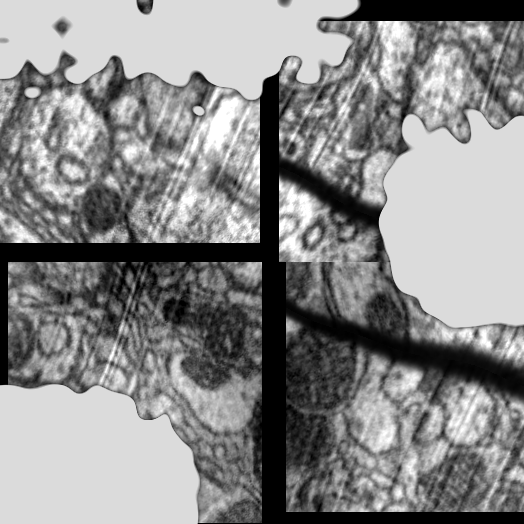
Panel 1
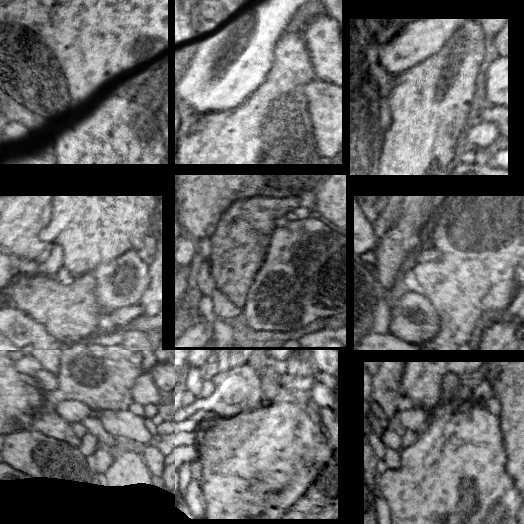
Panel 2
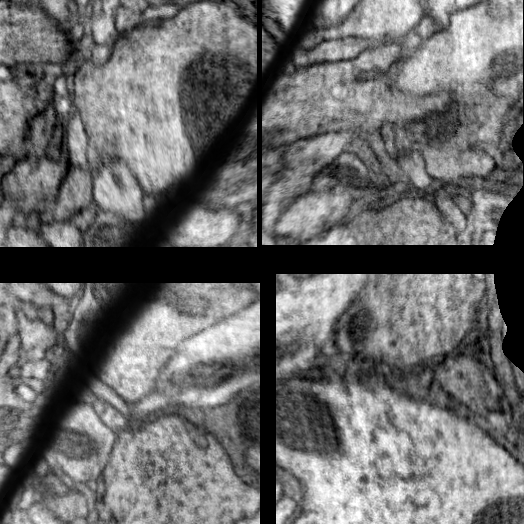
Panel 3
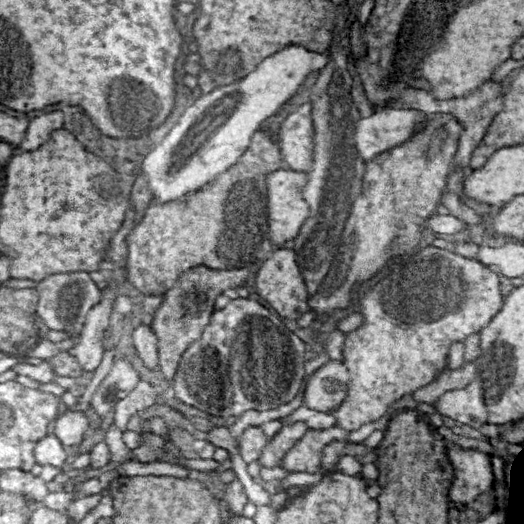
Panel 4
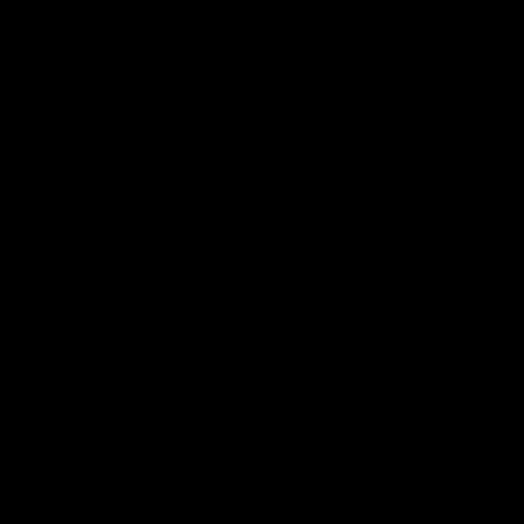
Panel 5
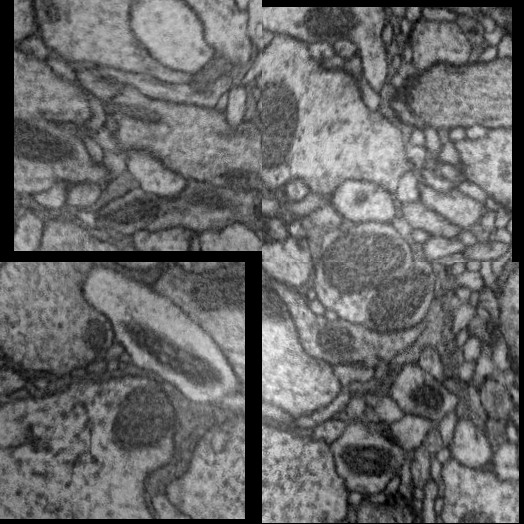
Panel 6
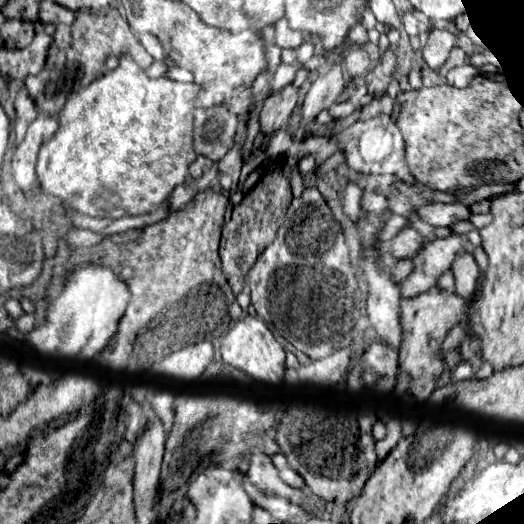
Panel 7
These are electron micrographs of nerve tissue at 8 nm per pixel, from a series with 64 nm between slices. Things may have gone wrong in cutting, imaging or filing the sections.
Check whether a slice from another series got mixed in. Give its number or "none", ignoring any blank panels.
1

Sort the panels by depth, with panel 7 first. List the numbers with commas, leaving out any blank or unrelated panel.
7, 2, 4, 6, 3

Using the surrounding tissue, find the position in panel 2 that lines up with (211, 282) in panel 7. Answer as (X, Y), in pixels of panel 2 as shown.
(265, 182)

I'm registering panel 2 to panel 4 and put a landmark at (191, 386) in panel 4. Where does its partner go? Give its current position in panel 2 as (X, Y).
(266, 313)

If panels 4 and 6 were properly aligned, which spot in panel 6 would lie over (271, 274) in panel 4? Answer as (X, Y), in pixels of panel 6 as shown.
(281, 268)

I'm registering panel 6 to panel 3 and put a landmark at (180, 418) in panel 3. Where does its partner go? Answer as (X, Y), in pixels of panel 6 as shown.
(236, 421)

